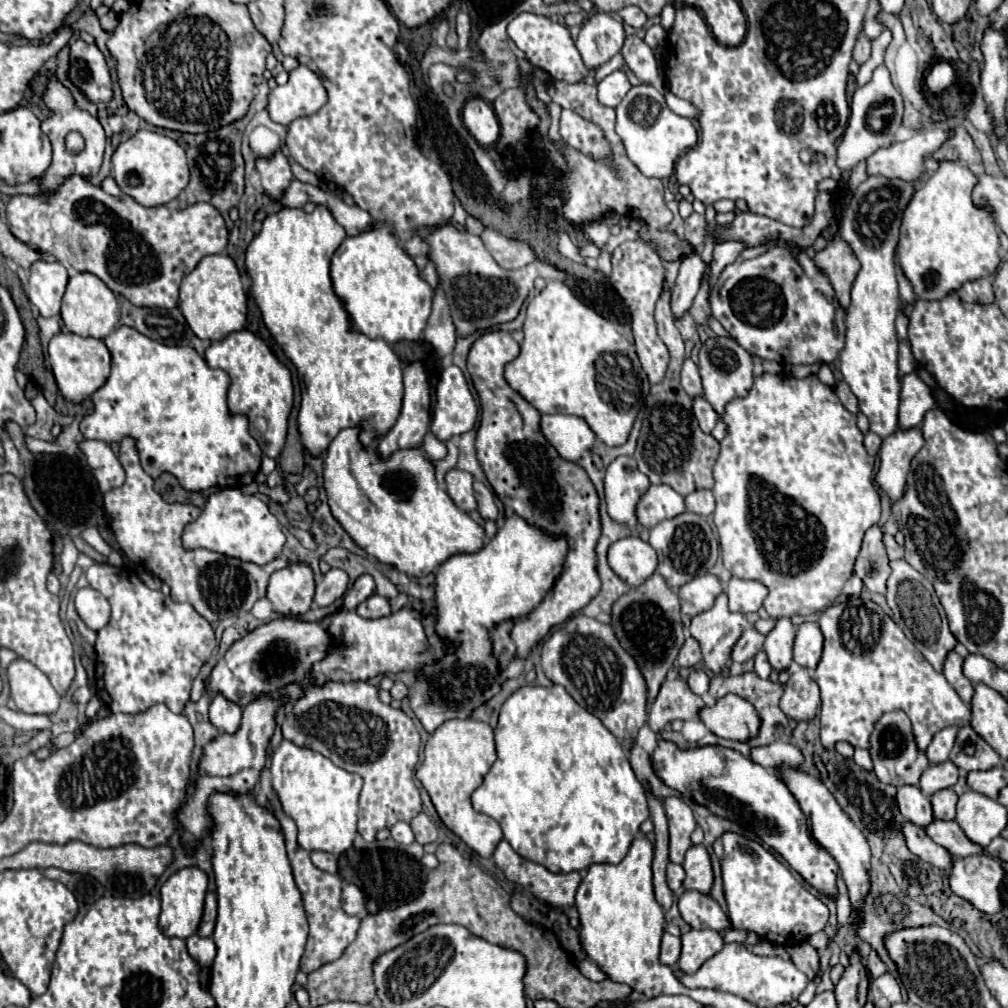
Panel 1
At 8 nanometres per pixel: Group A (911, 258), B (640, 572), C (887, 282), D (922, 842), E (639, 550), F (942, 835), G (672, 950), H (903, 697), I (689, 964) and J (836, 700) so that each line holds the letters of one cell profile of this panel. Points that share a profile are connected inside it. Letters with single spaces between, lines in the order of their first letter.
A
B E
C
D
F
G
H J
I

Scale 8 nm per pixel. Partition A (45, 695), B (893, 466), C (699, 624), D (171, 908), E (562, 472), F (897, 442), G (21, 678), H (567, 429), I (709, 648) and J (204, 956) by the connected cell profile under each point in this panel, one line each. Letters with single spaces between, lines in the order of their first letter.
A G
B F
C I
D
E
H
J

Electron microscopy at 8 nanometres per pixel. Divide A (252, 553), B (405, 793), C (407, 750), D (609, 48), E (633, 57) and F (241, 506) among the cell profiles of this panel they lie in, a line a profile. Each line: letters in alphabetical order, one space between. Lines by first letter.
A F
B C
D
E

